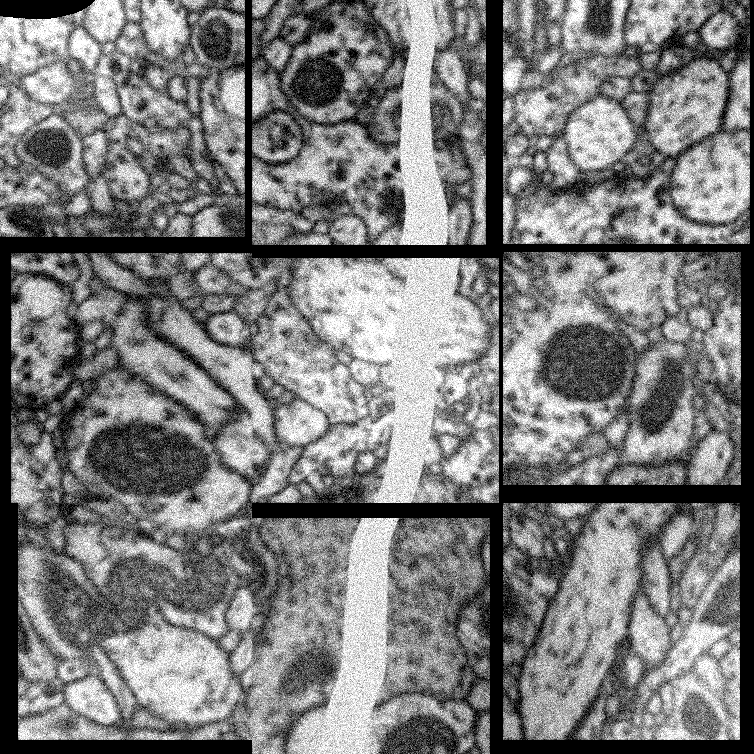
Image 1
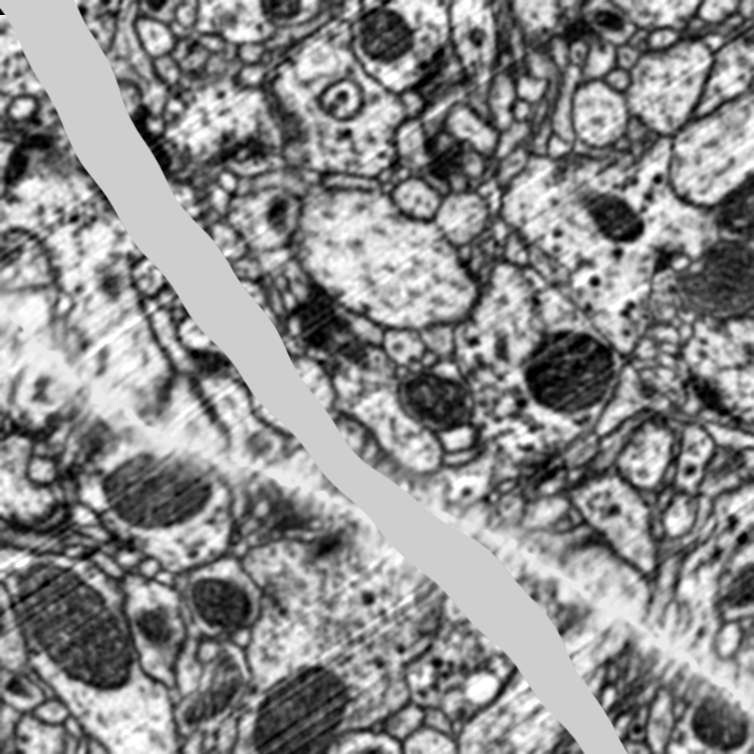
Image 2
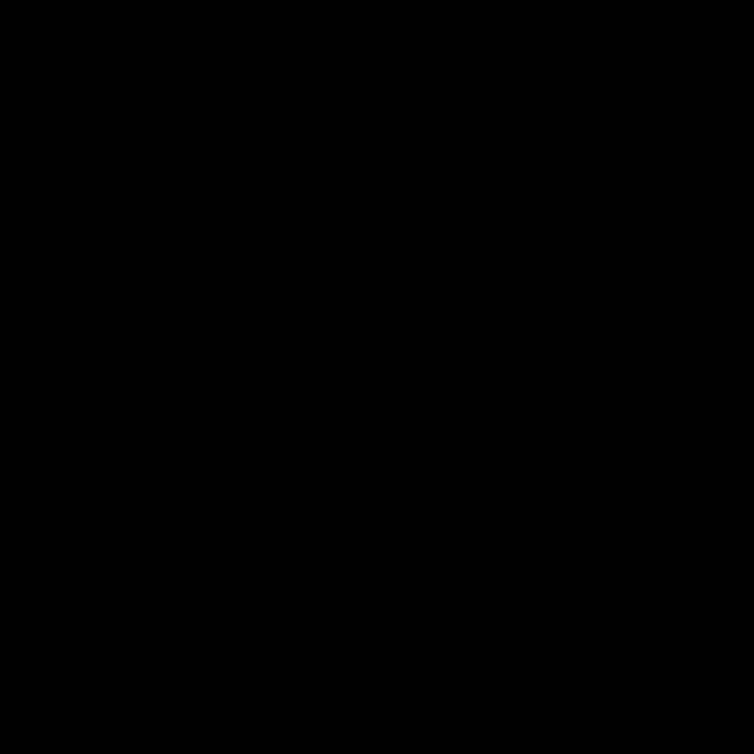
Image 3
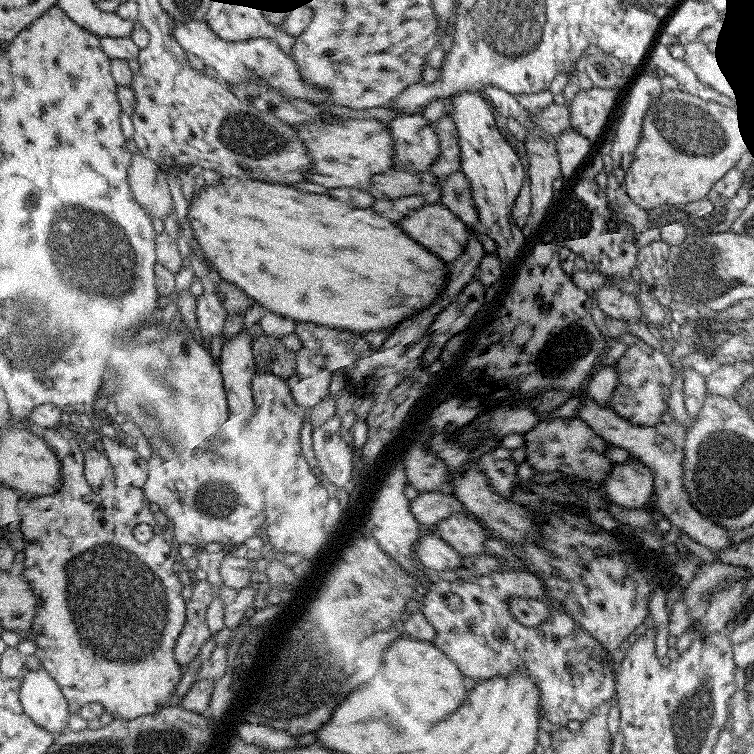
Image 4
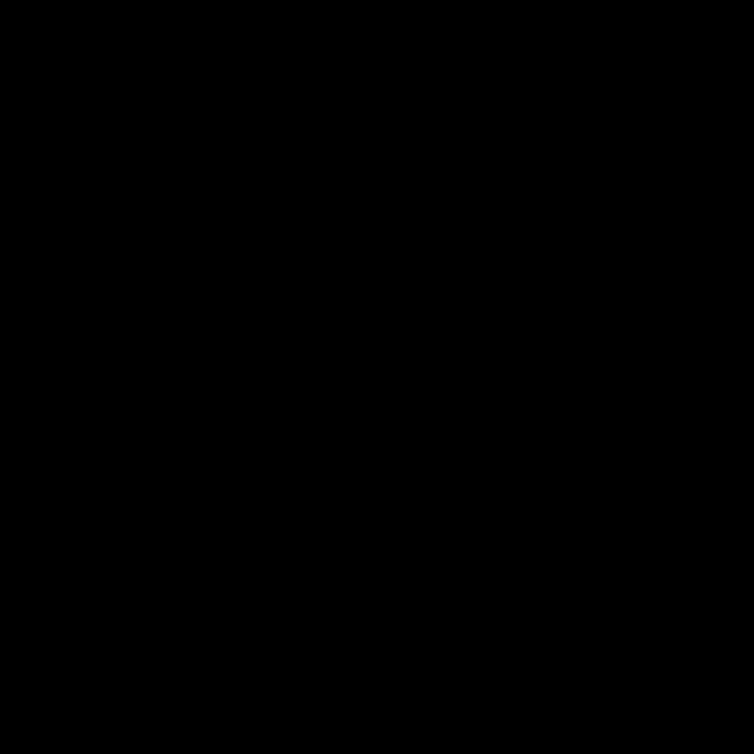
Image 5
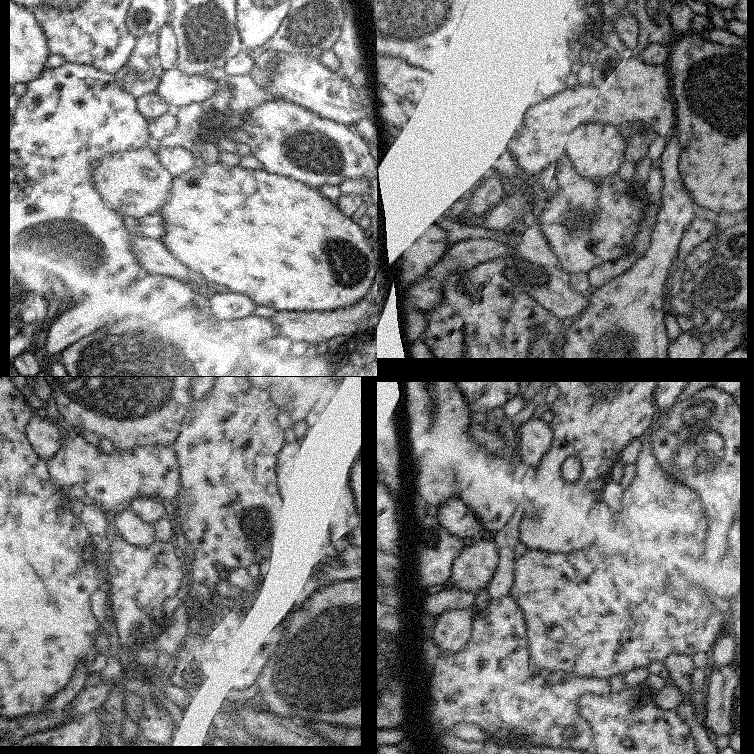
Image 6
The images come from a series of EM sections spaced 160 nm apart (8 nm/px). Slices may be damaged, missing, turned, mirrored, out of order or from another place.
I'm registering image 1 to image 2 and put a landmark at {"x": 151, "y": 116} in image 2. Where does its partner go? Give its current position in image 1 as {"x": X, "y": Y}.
{"x": 93, "y": 137}

